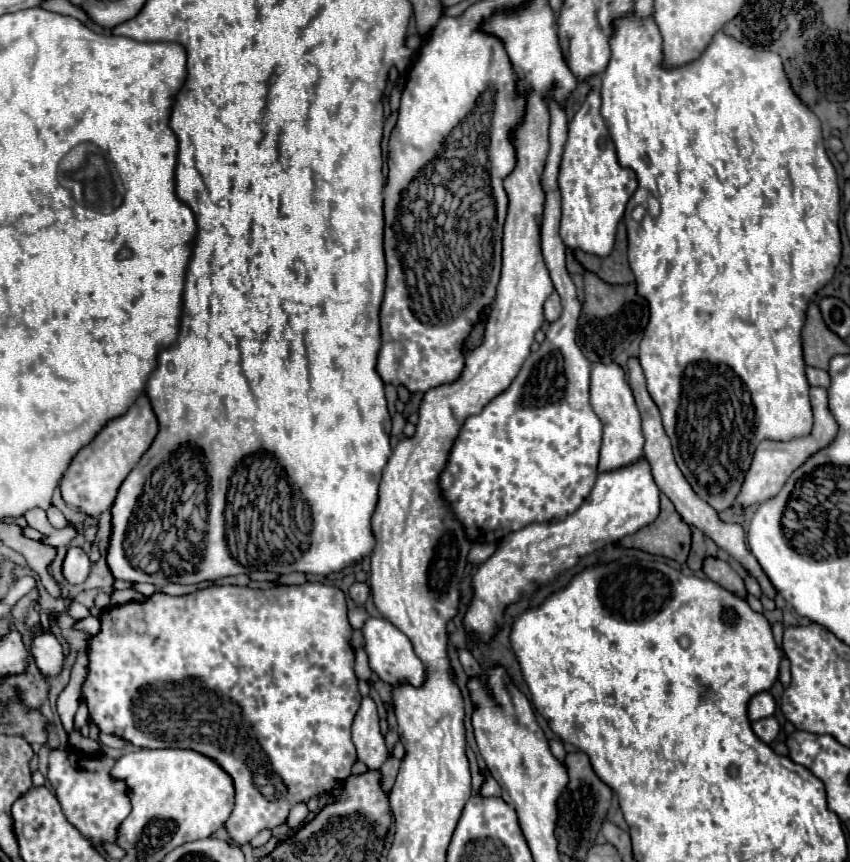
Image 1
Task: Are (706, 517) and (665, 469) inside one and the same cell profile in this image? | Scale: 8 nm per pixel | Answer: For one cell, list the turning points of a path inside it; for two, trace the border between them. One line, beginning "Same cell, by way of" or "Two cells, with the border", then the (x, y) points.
Same cell, by way of (682, 494)

